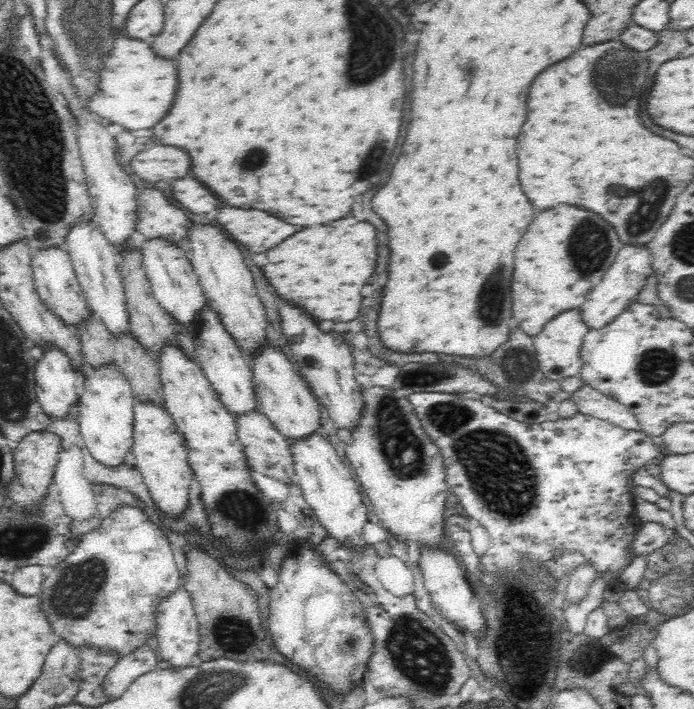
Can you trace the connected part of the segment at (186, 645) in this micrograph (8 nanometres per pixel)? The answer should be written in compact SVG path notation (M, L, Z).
M179 587L172 590L156 604L155 615L155 635L158 640L158 652L160 652L161 660L163 662L168 660L174 666L188 666L190 660L197 662L200 642L199 620L190 592Z

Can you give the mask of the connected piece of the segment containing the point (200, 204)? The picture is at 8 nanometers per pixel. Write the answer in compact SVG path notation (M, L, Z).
M194 174L170 181L168 186L181 205L192 212L208 214L212 210L220 212L222 207L226 207L226 202L222 202L222 198L206 184L202 184Z

